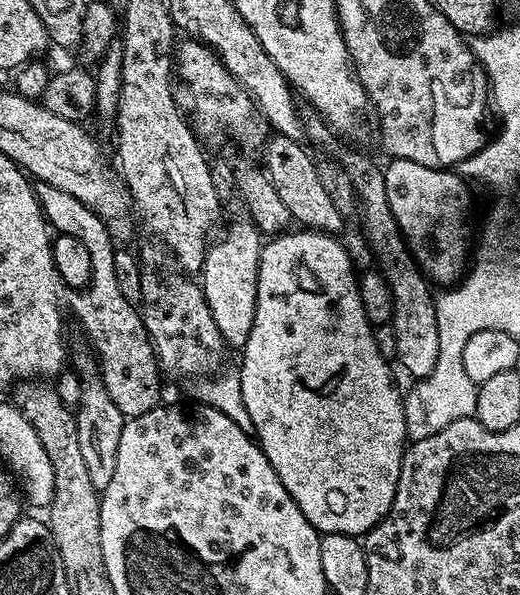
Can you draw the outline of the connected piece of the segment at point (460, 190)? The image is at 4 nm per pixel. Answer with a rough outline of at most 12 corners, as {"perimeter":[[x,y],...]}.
{"perimeter":[[395,158],[387,204],[434,283],[471,262],[470,183]]}

